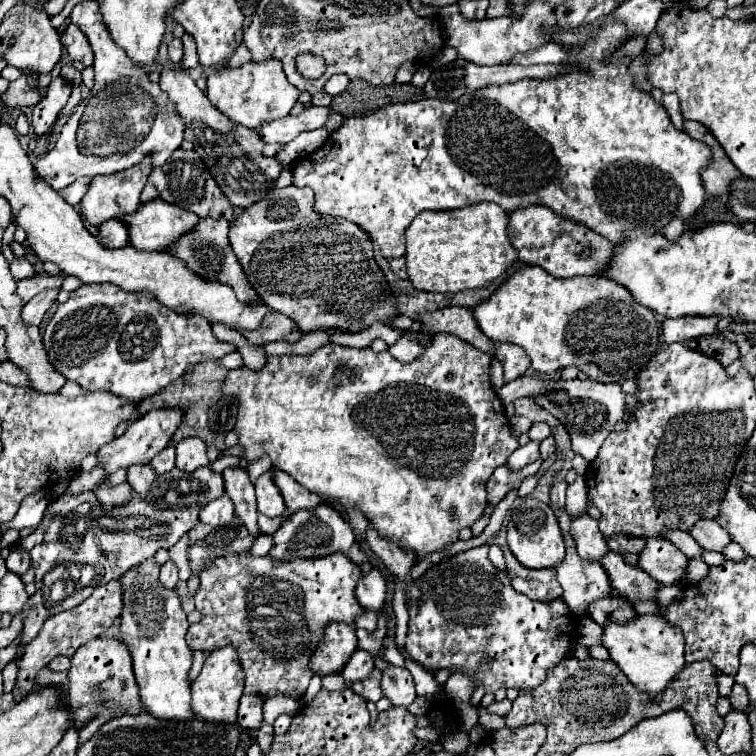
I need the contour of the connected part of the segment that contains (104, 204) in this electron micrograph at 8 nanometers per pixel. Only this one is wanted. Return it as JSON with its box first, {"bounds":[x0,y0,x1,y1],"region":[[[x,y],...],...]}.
{"bounds":[80,158,152,228],"region":[[[146,158],[144,162],[140,162],[138,166],[134,166],[130,170],[122,170],[118,174],[108,174],[106,178],[102,178],[102,176],[92,178],[92,182],[88,186],[88,192],[80,202],[82,220],[86,220],[86,222],[90,222],[92,226],[98,228],[106,220],[136,214],[138,202],[140,202],[140,192],[142,192],[144,184],[146,184],[146,178],[148,178],[150,170],[152,170],[152,166],[150,166],[150,160]]]}

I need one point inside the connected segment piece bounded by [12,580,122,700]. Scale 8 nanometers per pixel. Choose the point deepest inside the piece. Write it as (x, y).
(64, 633)

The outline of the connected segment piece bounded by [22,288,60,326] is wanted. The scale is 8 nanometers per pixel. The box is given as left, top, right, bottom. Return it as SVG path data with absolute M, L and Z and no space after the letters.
M56 288L56 290L44 290L44 292L40 292L38 296L34 296L28 304L24 304L24 308L22 308L22 320L24 320L26 324L38 326L38 324L42 322L44 314L48 312L48 308L52 306L52 302L56 300L58 292L60 292L60 290Z

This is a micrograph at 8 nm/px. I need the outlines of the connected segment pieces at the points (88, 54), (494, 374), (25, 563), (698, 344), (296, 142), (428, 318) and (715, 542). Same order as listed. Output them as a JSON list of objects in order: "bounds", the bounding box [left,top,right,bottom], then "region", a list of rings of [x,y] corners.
[{"bounds":[60,24,94,66],"region":[[[70,24],[62,34],[60,34],[60,42],[66,50],[66,54],[70,56],[72,62],[82,62],[84,66],[90,66],[94,60],[94,54],[90,50],[90,44],[86,40],[86,36],[80,32],[80,28],[76,24]]]},{"bounds":[490,358,505,390],"region":[[[493,358],[491,362],[490,381],[495,390],[498,390],[505,384],[502,365],[496,358]]]},{"bounds":[6,552,30,576],"region":[[[10,552],[8,558],[6,558],[6,566],[10,572],[22,576],[28,568],[30,568],[30,554],[24,552],[24,554],[18,554],[18,552]]]},{"bounds":[690,338,740,368],"region":[[[698,338],[694,342],[690,342],[690,348],[698,350],[698,352],[704,352],[708,354],[710,358],[718,360],[724,368],[728,368],[736,358],[740,358],[740,350],[734,342],[730,342],[728,338]]]},{"bounds":[276,128,328,166],"region":[[[318,128],[318,130],[314,130],[314,132],[304,132],[304,134],[300,134],[298,138],[294,138],[292,142],[284,144],[284,146],[280,148],[280,152],[276,154],[276,158],[278,158],[278,162],[280,162],[282,166],[288,166],[288,164],[294,162],[296,158],[308,156],[308,154],[312,154],[314,150],[318,150],[318,148],[326,142],[326,138],[328,138],[326,128]]]},{"bounds":[420,306,494,356],"region":[[[458,306],[442,308],[432,314],[424,314],[420,318],[420,322],[422,322],[424,332],[454,334],[454,336],[470,342],[478,350],[490,352],[490,356],[494,356],[494,342],[480,330],[480,326],[474,320],[472,310],[468,310],[468,308],[458,308]]]},{"bounds":[690,520,732,552],"region":[[[700,520],[692,530],[690,536],[704,548],[704,550],[714,550],[722,552],[728,542],[732,542],[730,534],[722,530],[722,526],[716,520]]]}]

